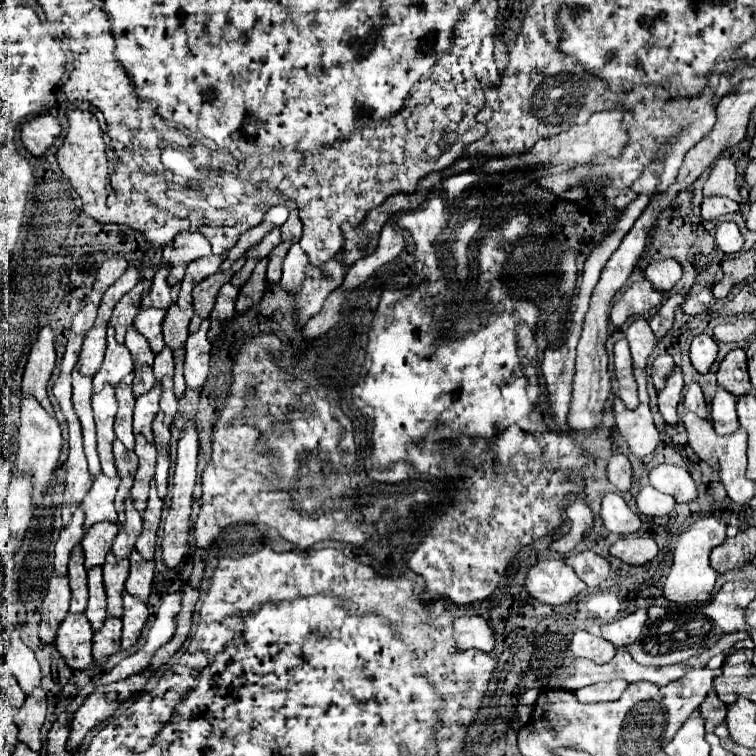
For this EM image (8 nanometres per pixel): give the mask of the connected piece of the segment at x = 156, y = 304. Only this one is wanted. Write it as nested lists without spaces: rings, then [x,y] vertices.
[[[163,264],[157,270],[155,278],[153,278],[153,288],[141,300],[143,308],[149,308],[149,306],[153,306],[153,308],[165,308],[165,310],[169,308],[169,304],[173,302],[173,296],[171,296],[173,286],[167,284],[167,276],[169,276],[169,264]]]

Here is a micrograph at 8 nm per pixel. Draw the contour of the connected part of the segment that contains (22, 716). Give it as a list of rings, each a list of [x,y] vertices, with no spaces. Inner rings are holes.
[[[35,688],[31,696],[23,702],[21,708],[15,710],[15,722],[19,726],[19,740],[27,744],[31,750],[41,748],[41,738],[39,730],[45,722],[45,712],[47,712],[47,698],[43,698],[43,688]]]

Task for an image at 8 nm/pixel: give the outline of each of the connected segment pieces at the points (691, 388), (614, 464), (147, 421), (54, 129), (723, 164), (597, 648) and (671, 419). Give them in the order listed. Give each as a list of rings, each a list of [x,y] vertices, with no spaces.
[[[697,382],[689,384],[687,386],[687,392],[685,392],[685,398],[683,398],[683,406],[691,412],[695,412],[697,416],[701,418],[707,418],[707,402],[703,398],[703,392],[701,392],[701,386]]]
[[[613,454],[607,466],[607,476],[609,482],[619,488],[621,492],[627,492],[631,488],[631,464],[625,454]]]
[[[157,382],[151,392],[145,392],[143,396],[137,396],[135,404],[135,416],[133,416],[133,432],[143,434],[149,442],[153,442],[151,434],[151,422],[155,414],[159,412],[159,398],[161,398],[161,384]]]
[[[41,114],[27,122],[21,130],[21,140],[33,156],[43,156],[47,148],[59,138],[61,122],[53,114]]]
[[[719,158],[711,168],[711,174],[703,186],[705,196],[727,196],[735,202],[741,200],[739,188],[735,184],[735,164],[731,158]]]
[[[575,630],[571,638],[571,652],[579,658],[589,658],[595,664],[607,664],[615,656],[615,646],[601,636],[593,636],[585,630]]]
[[[677,366],[671,376],[667,378],[665,388],[659,392],[659,412],[665,418],[667,424],[677,424],[679,416],[677,416],[677,404],[679,404],[679,396],[683,390],[683,378],[681,378],[681,368]]]

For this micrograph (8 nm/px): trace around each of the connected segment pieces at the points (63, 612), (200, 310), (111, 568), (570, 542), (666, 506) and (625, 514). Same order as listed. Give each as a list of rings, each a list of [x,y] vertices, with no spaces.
[[[57,572],[49,578],[49,588],[47,596],[41,606],[41,626],[39,626],[39,636],[43,642],[53,642],[59,624],[69,612],[69,580],[67,576],[59,576]]]
[[[241,256],[229,270],[223,270],[223,272],[217,272],[215,276],[209,276],[205,280],[201,280],[195,288],[193,288],[193,308],[195,308],[195,316],[191,318],[191,324],[189,324],[189,332],[197,332],[199,330],[199,324],[203,318],[207,318],[213,310],[213,304],[215,304],[215,296],[219,292],[219,288],[231,280],[231,276],[245,264],[245,256]]]
[[[109,552],[103,564],[103,584],[107,592],[107,612],[117,618],[121,618],[123,614],[121,592],[125,588],[127,574],[129,574],[129,558],[117,558],[113,556],[113,552]]]
[[[581,496],[571,500],[565,510],[567,510],[567,518],[571,522],[571,530],[551,544],[551,548],[561,554],[573,550],[585,538],[585,534],[593,528],[593,512]]]
[[[643,486],[637,494],[637,508],[645,516],[665,516],[675,508],[673,496],[655,490],[653,486]]]
[[[617,492],[605,494],[599,514],[601,514],[601,520],[603,520],[605,528],[611,530],[611,532],[633,534],[641,528],[639,514],[633,512]]]

